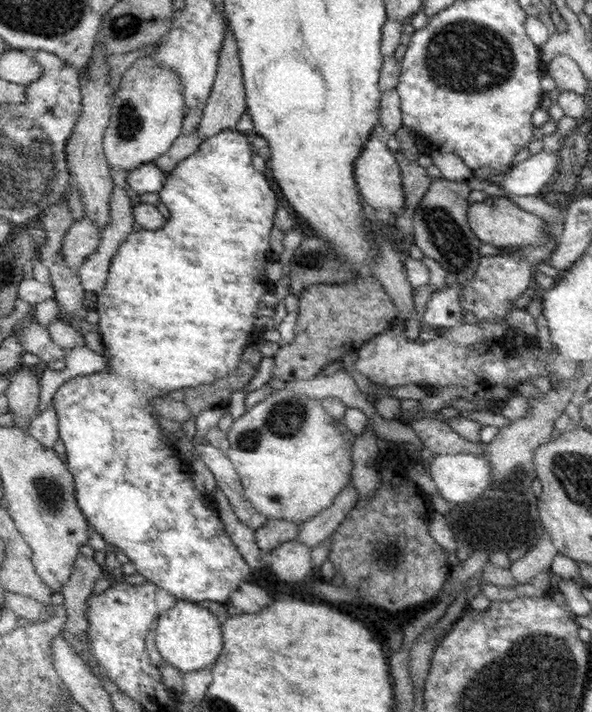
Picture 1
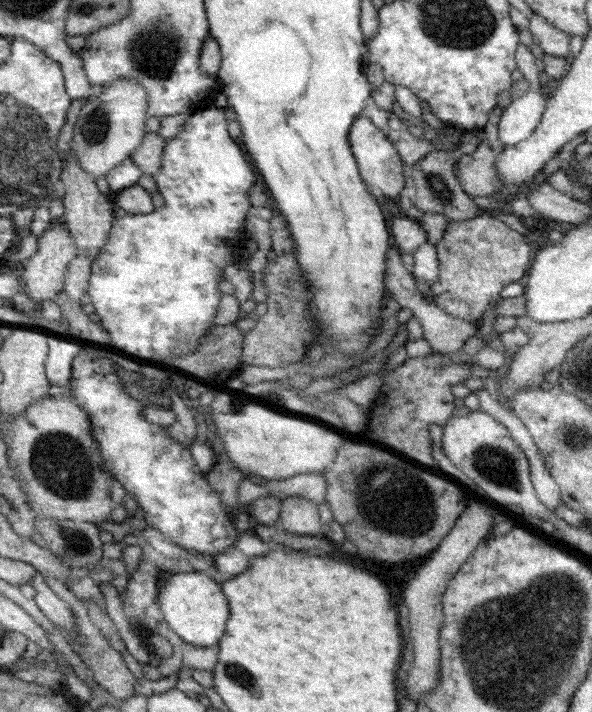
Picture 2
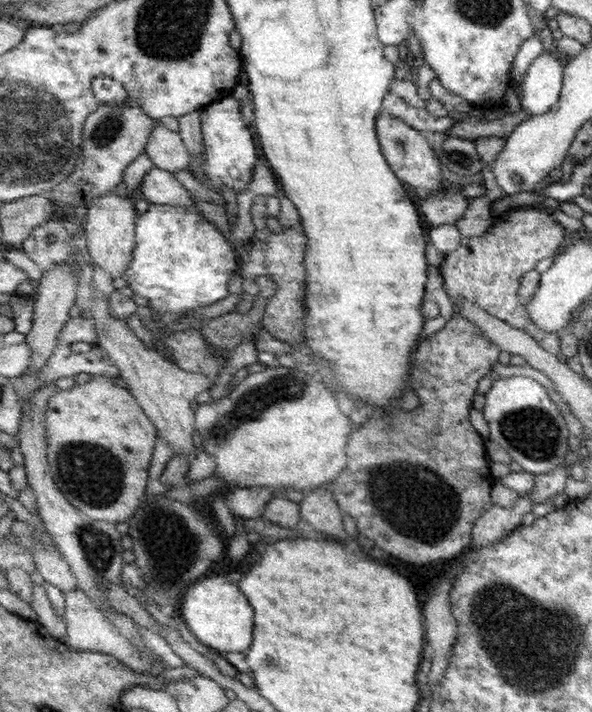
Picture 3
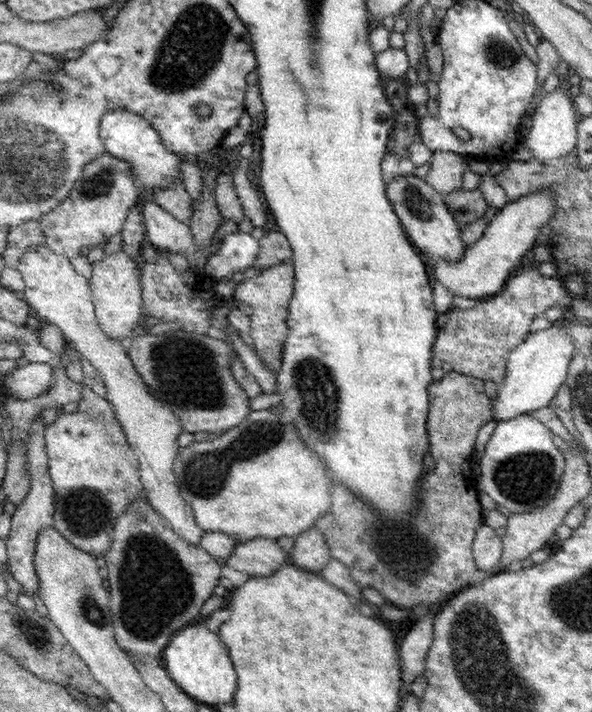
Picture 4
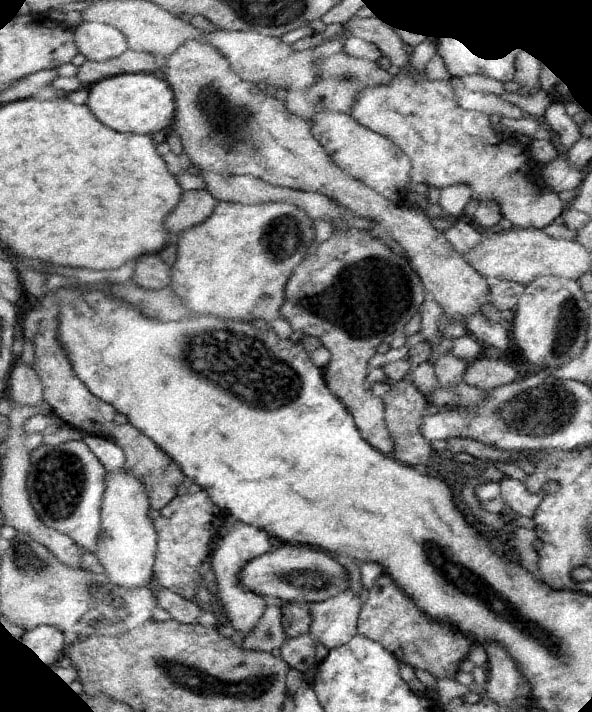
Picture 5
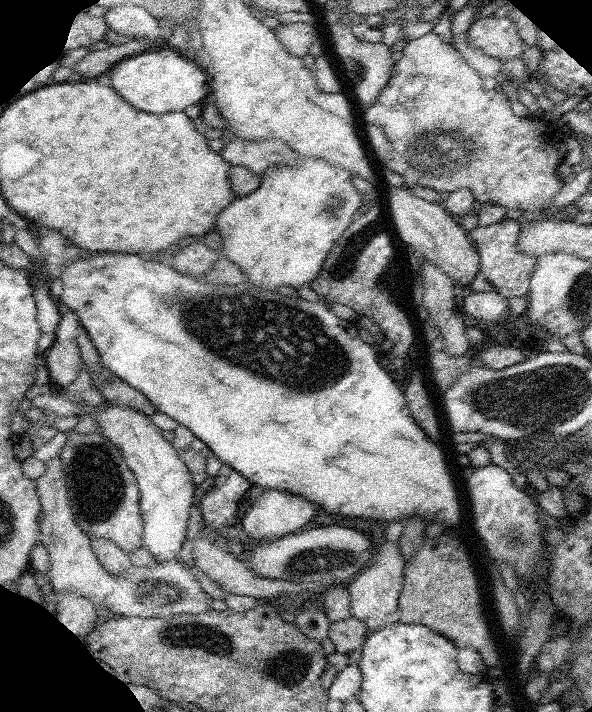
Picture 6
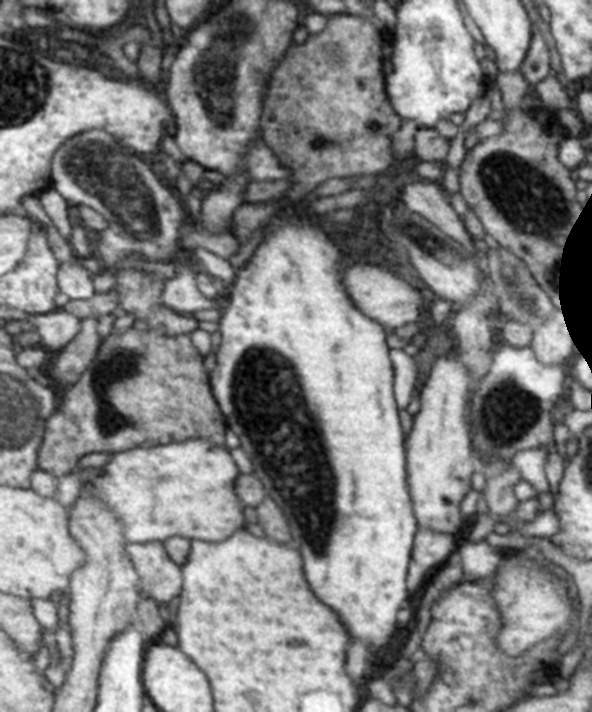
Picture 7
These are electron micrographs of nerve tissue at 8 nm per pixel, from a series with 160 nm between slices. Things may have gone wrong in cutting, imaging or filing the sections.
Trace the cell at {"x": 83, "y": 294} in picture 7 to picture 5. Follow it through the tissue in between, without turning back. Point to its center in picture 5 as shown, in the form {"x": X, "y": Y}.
{"x": 483, "y": 329}

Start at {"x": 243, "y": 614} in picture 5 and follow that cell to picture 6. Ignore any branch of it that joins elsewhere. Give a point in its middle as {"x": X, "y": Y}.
{"x": 274, "y": 513}

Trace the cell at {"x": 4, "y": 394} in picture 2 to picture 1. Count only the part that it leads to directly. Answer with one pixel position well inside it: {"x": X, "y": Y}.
{"x": 23, "y": 394}

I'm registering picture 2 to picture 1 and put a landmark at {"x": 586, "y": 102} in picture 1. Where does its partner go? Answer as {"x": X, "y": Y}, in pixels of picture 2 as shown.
{"x": 564, "y": 57}

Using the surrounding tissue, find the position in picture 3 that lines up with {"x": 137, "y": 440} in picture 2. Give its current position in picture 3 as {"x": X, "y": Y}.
{"x": 156, "y": 444}

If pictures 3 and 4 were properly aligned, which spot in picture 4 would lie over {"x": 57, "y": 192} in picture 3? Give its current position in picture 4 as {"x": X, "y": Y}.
{"x": 59, "y": 223}

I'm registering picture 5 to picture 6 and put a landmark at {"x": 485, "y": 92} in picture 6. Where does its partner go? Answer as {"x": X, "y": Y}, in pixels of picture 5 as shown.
{"x": 472, "y": 107}

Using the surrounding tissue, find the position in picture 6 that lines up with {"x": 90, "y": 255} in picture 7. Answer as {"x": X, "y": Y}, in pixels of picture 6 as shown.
{"x": 484, "y": 328}

